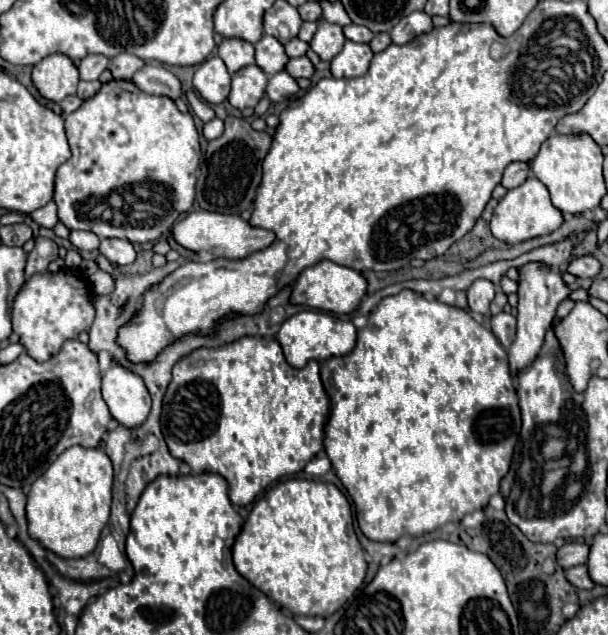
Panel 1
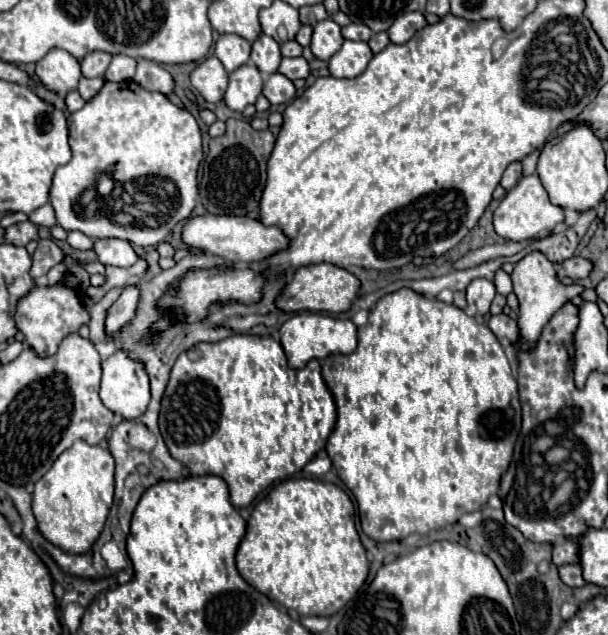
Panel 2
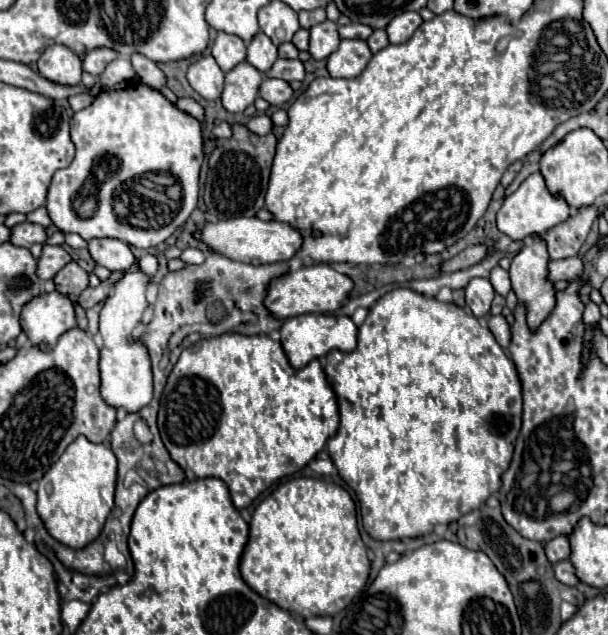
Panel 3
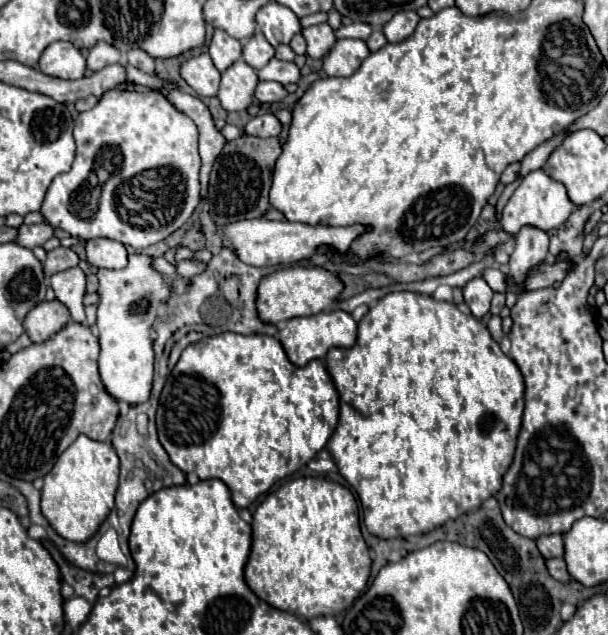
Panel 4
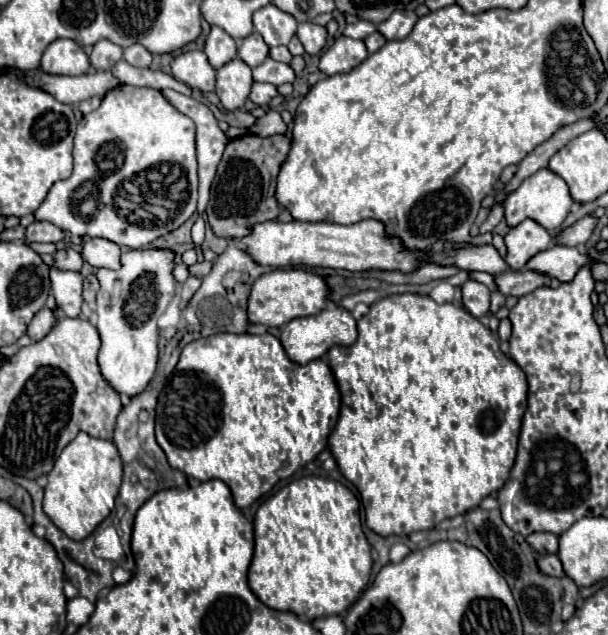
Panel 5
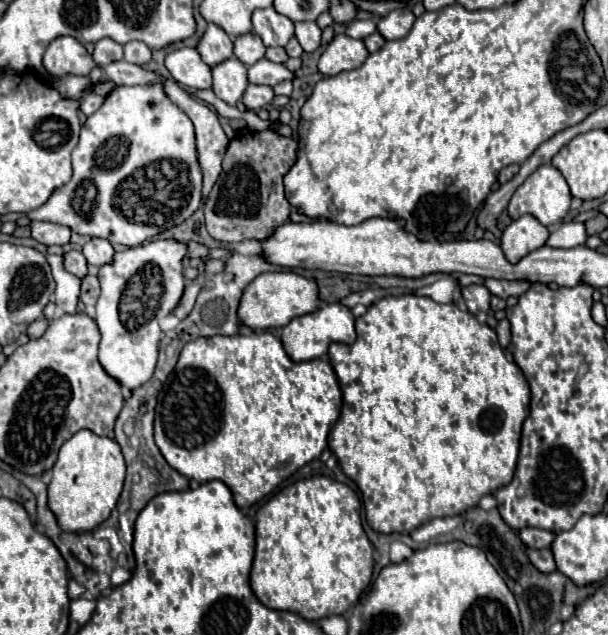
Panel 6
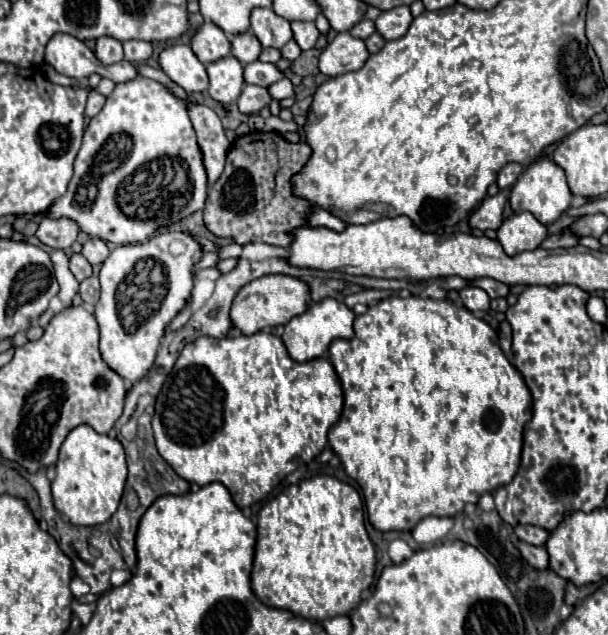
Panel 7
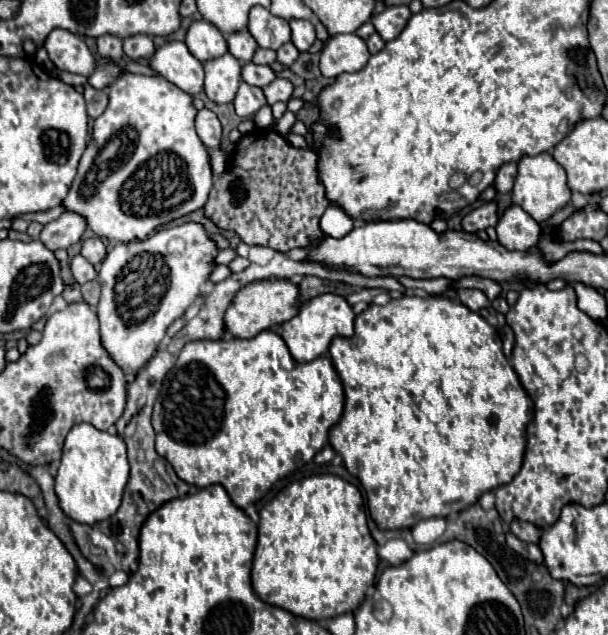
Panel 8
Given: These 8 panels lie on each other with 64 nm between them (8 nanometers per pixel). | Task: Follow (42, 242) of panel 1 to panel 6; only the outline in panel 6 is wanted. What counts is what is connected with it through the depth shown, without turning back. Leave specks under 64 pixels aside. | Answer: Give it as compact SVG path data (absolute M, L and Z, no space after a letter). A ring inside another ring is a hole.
M76 250L66 252L64 254L64 266L70 274L74 274L78 278L84 278L88 274L88 262L86 262L82 252L76 252Z

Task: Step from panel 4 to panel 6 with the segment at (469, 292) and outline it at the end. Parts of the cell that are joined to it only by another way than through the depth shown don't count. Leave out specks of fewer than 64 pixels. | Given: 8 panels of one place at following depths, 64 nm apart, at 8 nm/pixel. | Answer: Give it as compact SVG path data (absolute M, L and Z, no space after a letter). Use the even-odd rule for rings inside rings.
M472 284L462 288L462 298L472 314L490 310L490 292L482 284Z

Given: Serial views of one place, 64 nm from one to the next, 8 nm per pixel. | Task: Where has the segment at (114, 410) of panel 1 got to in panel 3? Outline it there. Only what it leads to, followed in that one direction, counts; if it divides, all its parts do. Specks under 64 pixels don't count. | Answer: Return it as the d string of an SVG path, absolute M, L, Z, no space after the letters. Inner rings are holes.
M134 262L124 276L114 284L108 298L102 302L100 312L100 334L104 346L100 350L100 376L102 376L102 398L114 408L126 408L128 412L138 412L152 400L152 366L150 354L138 338L132 336L134 330L142 326L142 314L148 310L146 288L148 274L140 270L138 262Z

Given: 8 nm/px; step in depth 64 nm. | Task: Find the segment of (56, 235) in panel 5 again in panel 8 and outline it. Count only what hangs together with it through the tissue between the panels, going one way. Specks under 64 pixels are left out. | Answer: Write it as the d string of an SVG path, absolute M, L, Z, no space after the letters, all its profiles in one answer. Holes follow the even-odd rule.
M64 212L58 220L44 226L44 230L40 232L40 240L52 250L70 248L74 242L82 238L86 228L86 218L82 218L76 212Z

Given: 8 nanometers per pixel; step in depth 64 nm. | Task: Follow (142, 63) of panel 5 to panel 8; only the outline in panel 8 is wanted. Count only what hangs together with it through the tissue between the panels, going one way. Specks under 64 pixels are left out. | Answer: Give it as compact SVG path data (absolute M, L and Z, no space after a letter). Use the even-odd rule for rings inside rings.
M136 34L136 36L128 36L124 38L124 54L130 60L140 60L140 58L148 58L154 52L153 38L148 34Z

